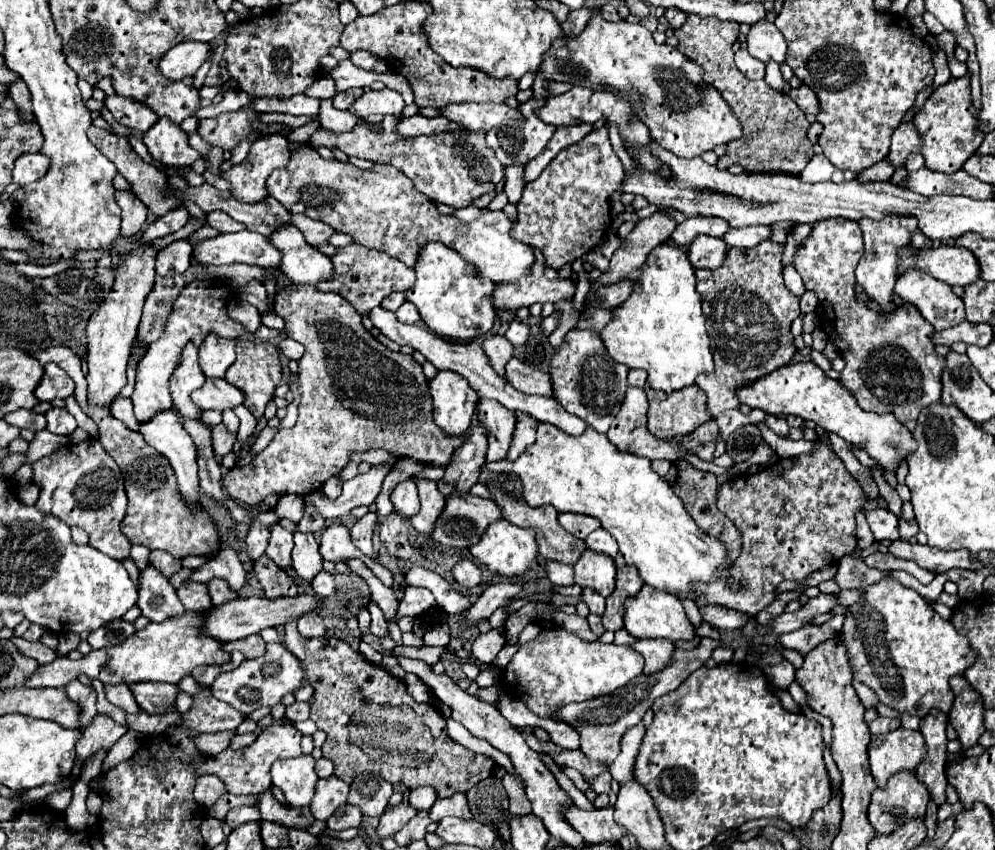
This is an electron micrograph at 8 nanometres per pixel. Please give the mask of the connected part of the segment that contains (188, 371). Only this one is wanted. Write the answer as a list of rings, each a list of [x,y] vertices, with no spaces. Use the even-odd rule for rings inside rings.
[[[187,344],[187,348],[183,350],[181,364],[171,376],[171,398],[173,398],[173,406],[179,410],[181,416],[191,420],[201,420],[203,410],[199,410],[193,404],[191,392],[201,388],[203,382],[205,376],[201,374],[197,364],[197,348],[193,344]]]

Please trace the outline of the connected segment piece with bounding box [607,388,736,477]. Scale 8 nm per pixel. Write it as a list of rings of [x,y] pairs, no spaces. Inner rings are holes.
[[[627,388],[625,400],[623,400],[623,404],[621,404],[621,410],[619,410],[619,414],[615,416],[615,420],[613,420],[613,424],[611,424],[609,432],[607,432],[609,442],[615,444],[619,450],[633,452],[633,454],[645,456],[645,458],[649,458],[649,460],[663,459],[669,460],[671,463],[675,462],[675,460],[685,460],[694,467],[706,472],[711,472],[716,476],[724,473],[729,473],[732,477],[736,476],[732,466],[723,468],[714,463],[703,461],[695,454],[689,453],[686,448],[671,444],[671,442],[665,440],[659,440],[659,438],[653,436],[651,432],[647,430],[647,408],[649,408],[649,404],[647,404],[647,394],[645,394],[645,390],[641,390],[641,388]],[[645,452],[647,452],[647,454],[645,454]]]

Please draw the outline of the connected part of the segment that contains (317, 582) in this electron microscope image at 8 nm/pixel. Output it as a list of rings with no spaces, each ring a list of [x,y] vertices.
[[[321,570],[321,572],[313,578],[311,588],[313,588],[313,592],[315,592],[317,596],[321,596],[321,598],[333,596],[333,594],[335,594],[335,578],[333,578],[329,572]]]

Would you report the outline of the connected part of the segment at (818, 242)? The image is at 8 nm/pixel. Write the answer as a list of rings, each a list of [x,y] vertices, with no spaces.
[[[823,220],[817,222],[811,234],[799,244],[795,252],[793,266],[801,274],[803,284],[819,298],[819,306],[823,310],[823,318],[828,323],[821,323],[821,328],[828,340],[837,346],[841,357],[845,360],[845,368],[839,374],[839,384],[843,384],[849,392],[853,392],[857,404],[863,410],[877,414],[893,414],[901,424],[907,420],[917,420],[919,412],[939,402],[941,398],[941,378],[933,374],[931,368],[943,368],[943,360],[935,356],[933,342],[929,336],[933,334],[933,326],[913,308],[913,304],[905,304],[895,308],[889,316],[883,316],[871,310],[865,302],[859,302],[855,296],[855,266],[863,252],[863,236],[858,222],[853,220]]]

